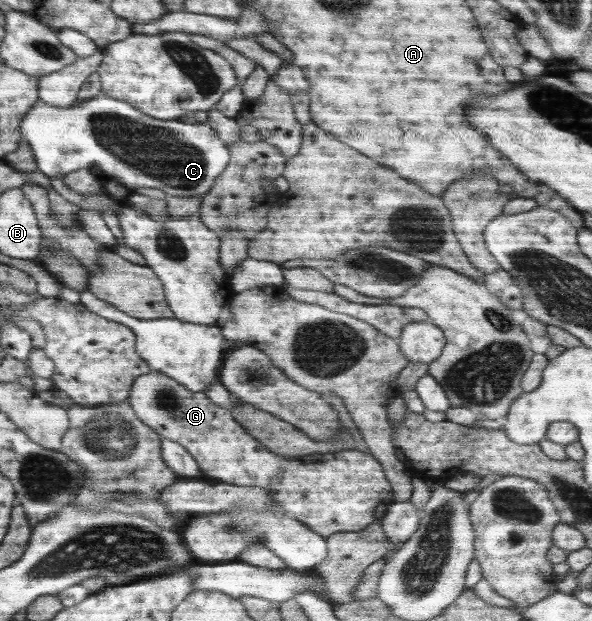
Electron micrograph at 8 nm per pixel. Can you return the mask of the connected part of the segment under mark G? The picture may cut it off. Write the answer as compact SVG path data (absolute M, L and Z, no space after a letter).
M150 369L148 373L136 377L126 400L134 409L136 417L152 428L158 436L180 444L196 460L203 475L239 487L270 487L272 497L280 502L288 518L302 522L320 536L332 536L338 532L358 532L370 523L380 521L394 502L392 484L388 482L382 465L374 456L354 449L296 458L273 454L238 424L232 412L212 403L204 391L192 392L162 371Z

